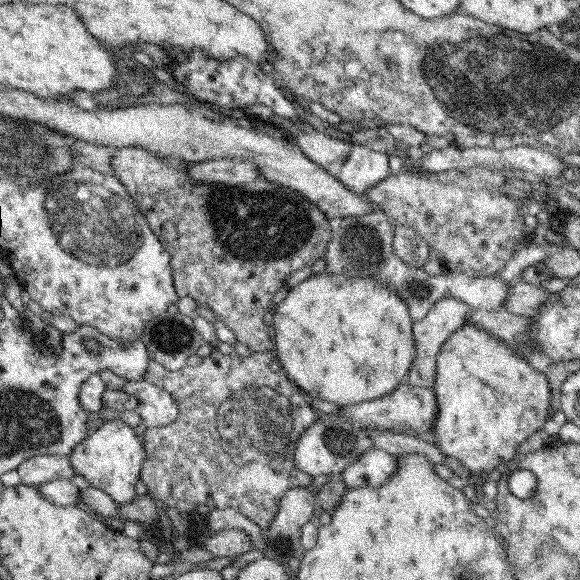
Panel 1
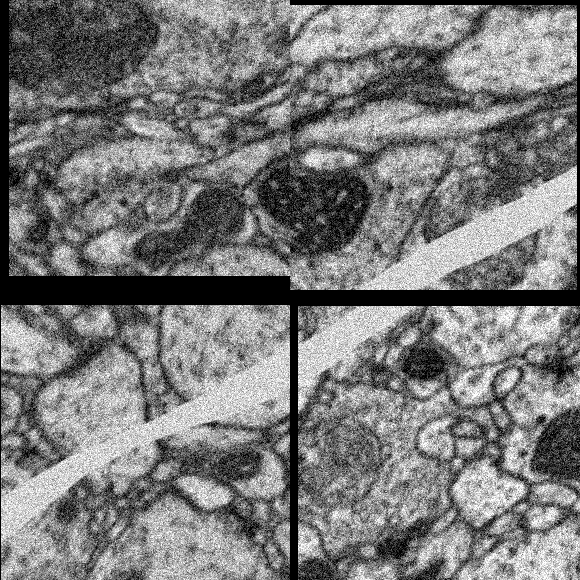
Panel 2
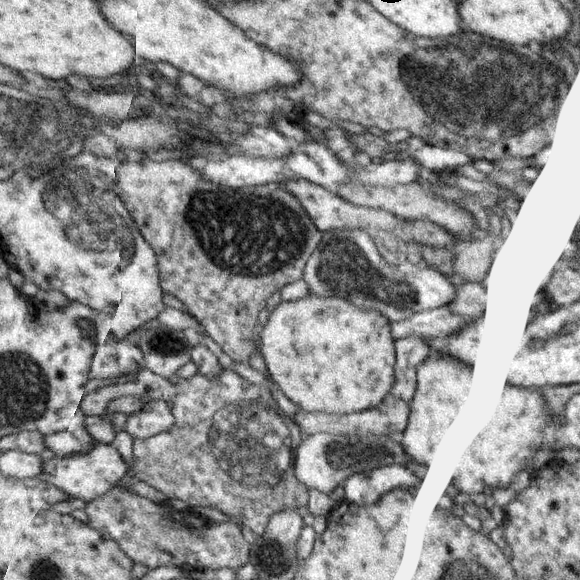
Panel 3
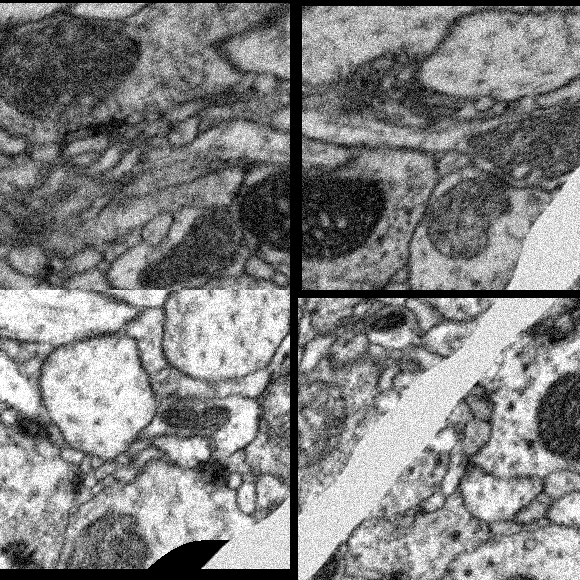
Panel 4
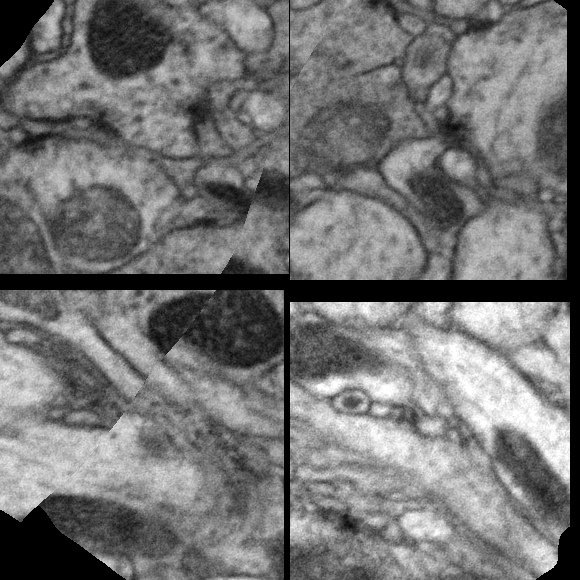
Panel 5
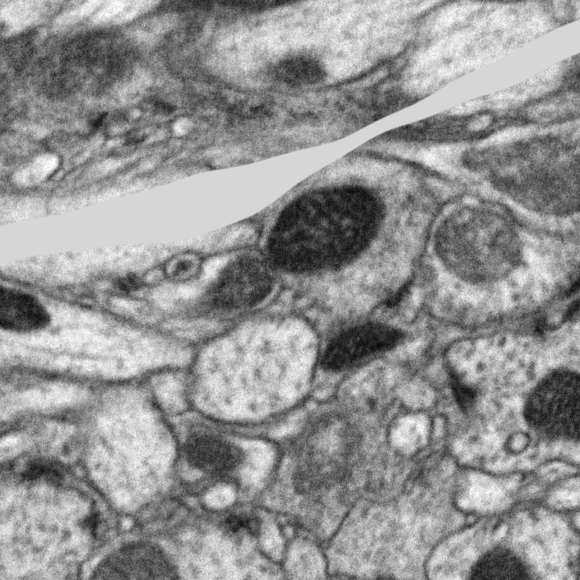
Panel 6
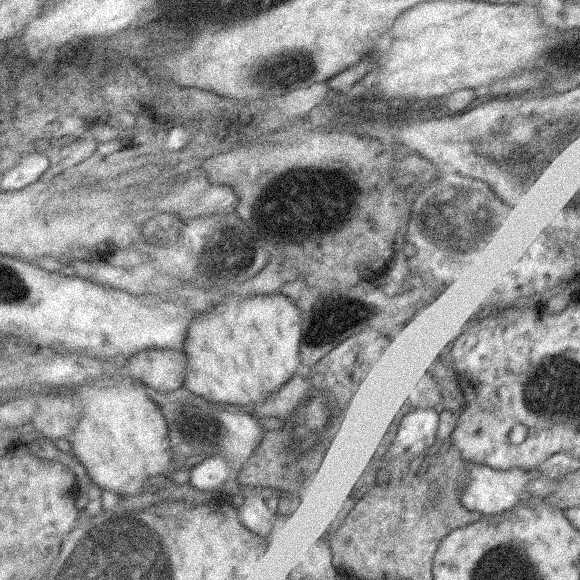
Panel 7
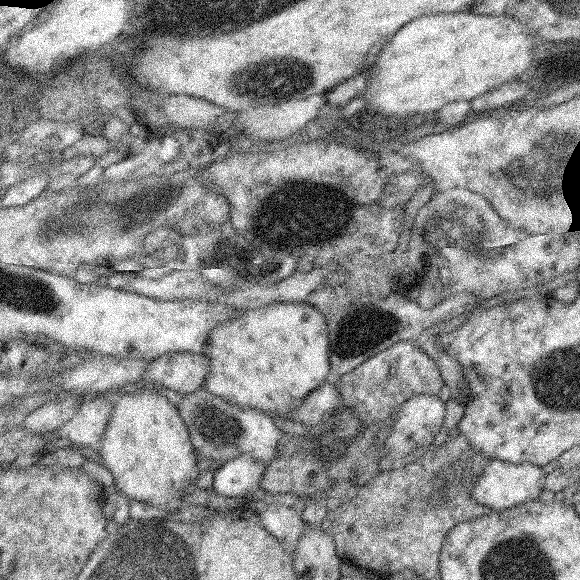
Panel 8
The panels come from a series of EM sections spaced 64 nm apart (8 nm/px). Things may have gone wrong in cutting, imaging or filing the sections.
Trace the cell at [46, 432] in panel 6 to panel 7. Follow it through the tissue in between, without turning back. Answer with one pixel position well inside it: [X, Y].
[55, 418]

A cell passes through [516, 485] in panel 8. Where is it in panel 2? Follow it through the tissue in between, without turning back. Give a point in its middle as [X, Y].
[483, 493]

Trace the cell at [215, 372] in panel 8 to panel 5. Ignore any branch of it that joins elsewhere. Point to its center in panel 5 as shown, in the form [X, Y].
[361, 249]

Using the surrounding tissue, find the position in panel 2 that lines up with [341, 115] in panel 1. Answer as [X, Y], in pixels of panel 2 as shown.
[239, 89]

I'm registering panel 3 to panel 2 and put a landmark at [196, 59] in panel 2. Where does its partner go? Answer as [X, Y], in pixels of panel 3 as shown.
[362, 93]

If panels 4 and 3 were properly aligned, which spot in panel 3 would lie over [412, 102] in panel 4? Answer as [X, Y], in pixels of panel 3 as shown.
[147, 115]

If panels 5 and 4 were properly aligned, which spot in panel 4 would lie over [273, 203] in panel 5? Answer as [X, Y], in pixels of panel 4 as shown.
[332, 316]

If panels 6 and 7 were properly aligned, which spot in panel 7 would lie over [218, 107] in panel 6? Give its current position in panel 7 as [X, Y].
[217, 117]

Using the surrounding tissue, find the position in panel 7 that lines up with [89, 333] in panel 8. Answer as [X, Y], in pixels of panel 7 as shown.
[61, 324]

